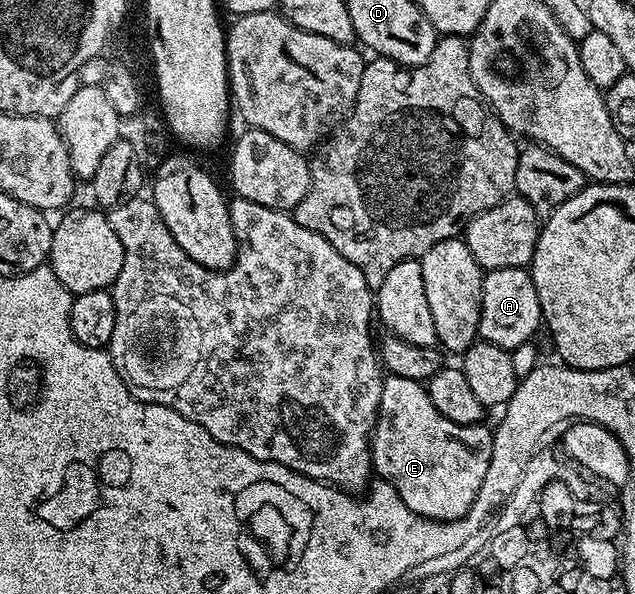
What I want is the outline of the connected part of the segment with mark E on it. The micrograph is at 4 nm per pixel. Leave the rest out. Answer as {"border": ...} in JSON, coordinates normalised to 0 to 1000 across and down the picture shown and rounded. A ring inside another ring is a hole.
{"border":[[[606,633],[598,690],[592,700],[592,715],[586,721],[583,744],[587,791],[622,820],[633,847],[639,847],[639,854],[646,854],[646,860],[660,870],[679,870],[683,877],[718,877],[734,867],[734,860],[740,860],[775,778],[776,724],[765,717],[762,712],[715,712],[702,705],[702,699],[696,699],[683,678],[677,678],[677,665],[663,643]]]}

